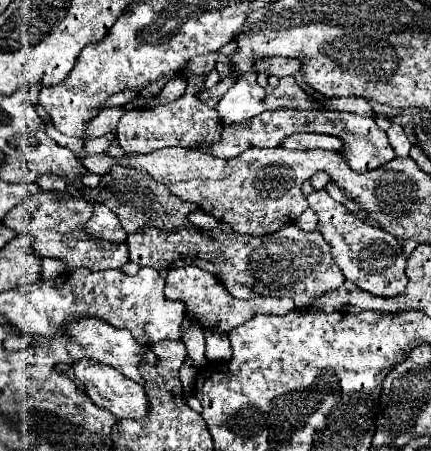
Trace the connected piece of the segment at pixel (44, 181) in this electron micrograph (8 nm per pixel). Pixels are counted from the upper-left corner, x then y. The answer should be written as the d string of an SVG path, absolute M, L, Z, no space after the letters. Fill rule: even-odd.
M43 174L43 178L37 182L37 186L41 190L61 190L61 192L68 192L67 186L63 186L61 178L47 178L47 174Z

